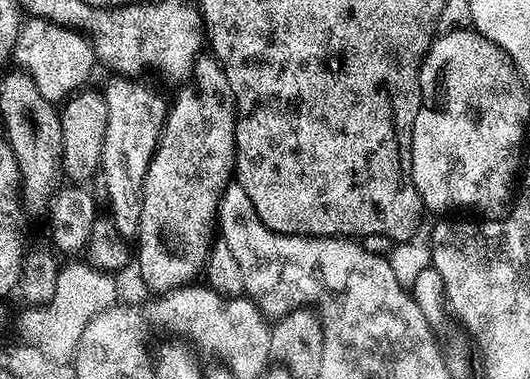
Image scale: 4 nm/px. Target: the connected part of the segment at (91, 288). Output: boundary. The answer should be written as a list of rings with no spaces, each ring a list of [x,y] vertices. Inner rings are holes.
[[[86,262],[65,264],[56,275],[55,293],[50,303],[25,312],[25,333],[28,340],[38,341],[41,351],[48,358],[62,363],[72,362],[83,323],[91,313],[100,313],[116,304],[117,285],[106,272],[91,268]]]

